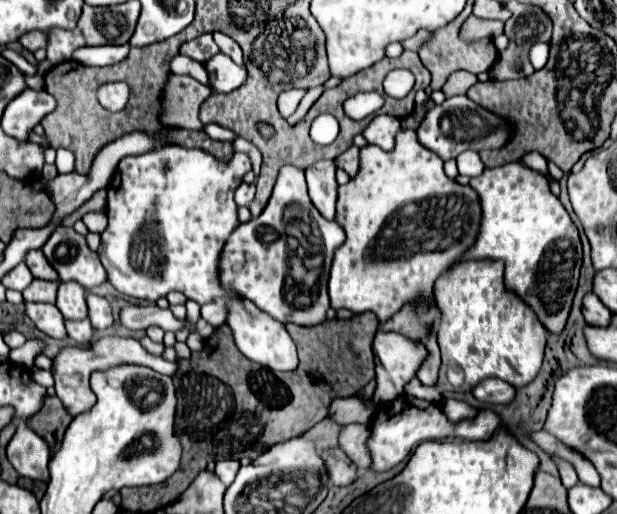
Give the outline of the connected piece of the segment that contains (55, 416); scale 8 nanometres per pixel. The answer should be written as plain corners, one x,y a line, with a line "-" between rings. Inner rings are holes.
45,396
43,408
35,416
31,416
31,420
27,420
27,426
49,444
49,452
53,456
59,450
65,428
71,420
73,416
63,408
57,396

